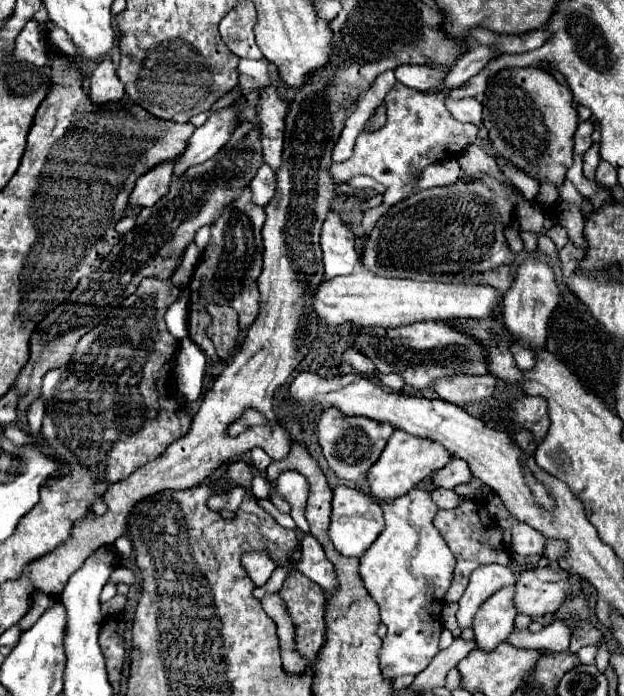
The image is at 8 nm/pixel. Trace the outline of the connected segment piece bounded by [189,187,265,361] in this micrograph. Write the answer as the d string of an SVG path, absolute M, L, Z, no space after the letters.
M245 187L243 195L225 207L223 215L211 225L211 241L201 253L201 259L193 279L189 283L191 301L189 301L189 339L201 347L201 351L211 359L219 361L211 339L205 329L209 327L209 313L205 311L207 303L229 305L239 313L239 327L247 331L247 327L255 321L259 313L259 291L257 291L257 275L261 273L261 257L263 257L263 239L261 227L265 221L265 213L251 201L251 189Z

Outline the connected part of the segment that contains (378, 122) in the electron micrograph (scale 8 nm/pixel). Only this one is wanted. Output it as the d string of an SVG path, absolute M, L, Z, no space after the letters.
M381 103L377 109L375 109L375 113L369 117L369 121L367 121L367 125L365 125L365 131L377 131L377 129L381 129L385 125L385 103Z

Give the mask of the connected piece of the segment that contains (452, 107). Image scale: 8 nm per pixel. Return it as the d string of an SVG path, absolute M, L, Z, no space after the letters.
M447 97L445 107L453 115L453 119L457 119L461 123L465 123L465 121L475 123L475 125L481 123L481 103L477 103L473 97L467 97L467 99Z

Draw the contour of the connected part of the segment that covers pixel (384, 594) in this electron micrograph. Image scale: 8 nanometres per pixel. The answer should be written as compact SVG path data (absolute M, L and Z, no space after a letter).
M423 487L413 489L407 495L393 499L393 503L381 503L381 509L385 515L385 529L375 539L373 547L369 547L365 555L361 555L359 575L363 579L365 589L373 597L373 601L379 605L381 621L387 625L387 635L379 651L381 671L387 679L397 679L403 675L419 675L421 671L425 671L431 659L439 653L439 635L443 631L441 609L443 609L445 591L449 589L449 583L453 581L455 557L433 525L433 517L439 507L433 503L427 489Z

